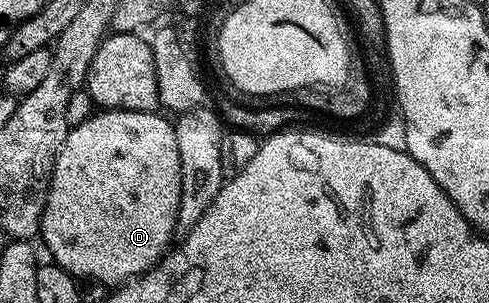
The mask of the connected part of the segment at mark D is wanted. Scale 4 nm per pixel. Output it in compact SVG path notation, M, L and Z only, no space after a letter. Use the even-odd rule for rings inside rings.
M104 109L92 113L69 130L48 183L48 196L38 232L52 254L49 255L51 262L65 267L81 280L97 279L100 283L123 285L164 258L176 231L180 162L176 128L163 117L156 111Z

